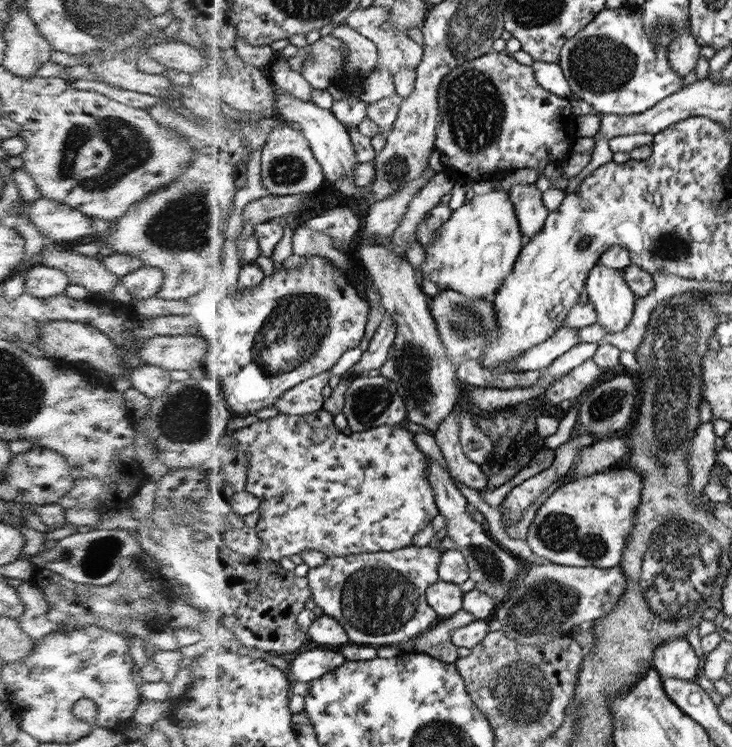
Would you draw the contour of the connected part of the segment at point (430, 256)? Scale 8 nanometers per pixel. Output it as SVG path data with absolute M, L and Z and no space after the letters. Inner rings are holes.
M498 188L486 194L474 195L471 200L454 211L452 218L439 230L439 237L426 246L426 260L418 269L421 286L426 295L436 299L446 291L458 291L468 299L486 299L504 285L505 278L513 272L516 259L524 248L526 238L522 233L520 219L508 191Z

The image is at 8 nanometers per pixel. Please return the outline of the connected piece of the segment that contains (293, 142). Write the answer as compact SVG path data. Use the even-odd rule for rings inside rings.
M287 122L270 134L262 150L262 181L270 194L278 196L311 194L328 182L325 167L317 159L309 138L303 130L294 130Z

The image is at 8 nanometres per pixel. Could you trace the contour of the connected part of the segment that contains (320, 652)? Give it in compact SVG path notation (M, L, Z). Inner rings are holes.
M321 647L300 654L290 667L290 677L294 683L312 683L325 674L340 668L347 661L340 649Z

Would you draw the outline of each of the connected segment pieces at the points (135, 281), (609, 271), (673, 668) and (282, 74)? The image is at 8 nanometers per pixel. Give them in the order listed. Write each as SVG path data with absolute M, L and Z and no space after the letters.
M143 265L142 268L123 276L122 282L134 300L142 300L157 296L165 278L163 270Z
M597 264L589 270L586 294L597 309L597 322L606 334L624 333L633 321L637 296L625 281L623 271Z
M681 636L661 644L655 652L652 665L660 671L662 680L667 678L694 680L699 676L700 658L686 642L686 637Z
M283 56L278 58L277 63L273 66L273 74L273 81L284 91L290 92L298 99L312 100L313 83L300 70L294 70L288 58Z

